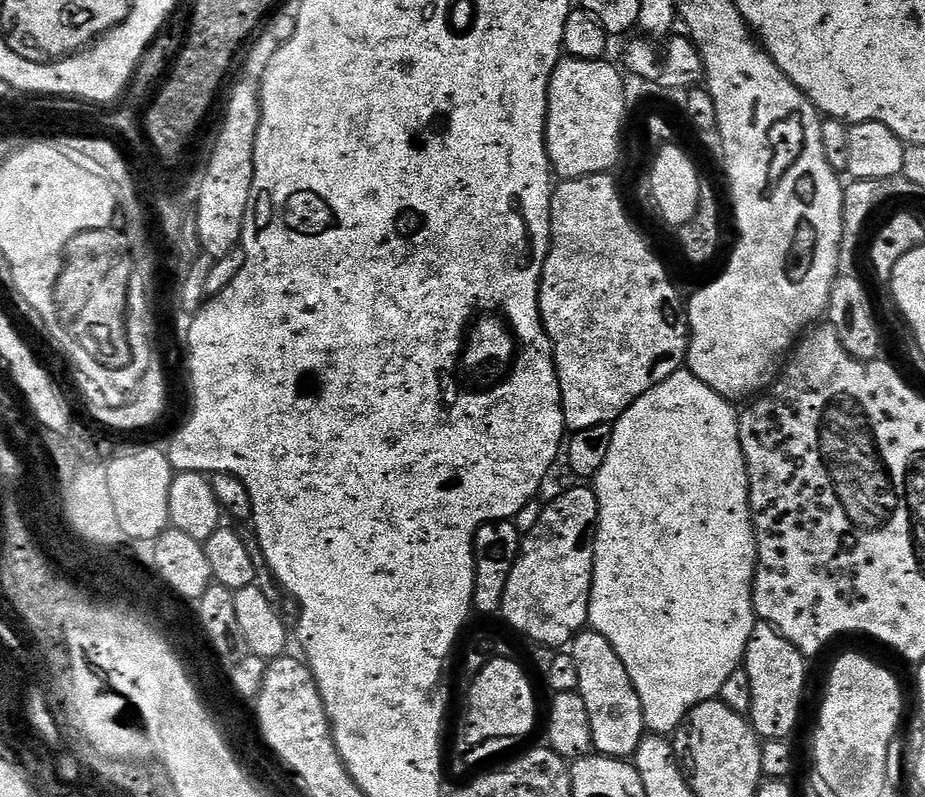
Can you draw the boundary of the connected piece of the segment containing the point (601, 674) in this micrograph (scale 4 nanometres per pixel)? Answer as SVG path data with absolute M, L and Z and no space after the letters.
M591 630L579 632L572 640L570 651L578 665L578 691L582 702L586 702L586 714L590 714L593 749L602 756L635 757L646 735L646 725L638 690L634 690L634 682L630 682L622 658L614 654L614 646L610 646L602 634Z

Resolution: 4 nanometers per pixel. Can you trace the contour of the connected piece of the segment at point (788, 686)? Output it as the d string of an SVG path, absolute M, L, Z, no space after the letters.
M757 623L746 646L743 670L750 678L753 694L750 723L761 741L787 741L800 720L800 703L804 700L804 683L808 680L806 657L776 629Z

